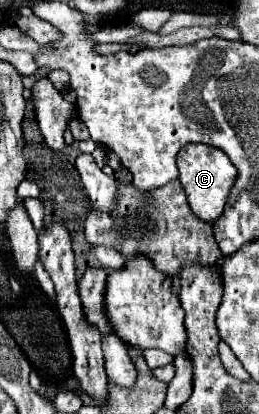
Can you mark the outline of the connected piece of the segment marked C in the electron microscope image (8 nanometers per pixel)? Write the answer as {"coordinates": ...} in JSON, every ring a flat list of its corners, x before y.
{"coordinates":[[189,144,181,150,181,154,177,158,177,166,181,172,179,182,185,190,187,204,193,210,193,214,205,222,213,222,215,218,219,218,223,214,229,190,235,182,235,168,229,162,229,158,225,158,225,154,213,146]]}

